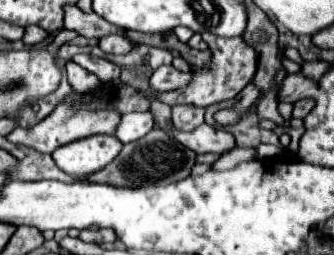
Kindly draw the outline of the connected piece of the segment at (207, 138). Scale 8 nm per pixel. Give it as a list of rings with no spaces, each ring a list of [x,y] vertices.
[[[199,125],[191,133],[181,133],[181,131],[173,129],[173,137],[195,153],[219,153],[221,155],[235,147],[235,139],[231,133],[213,129],[209,125]]]

